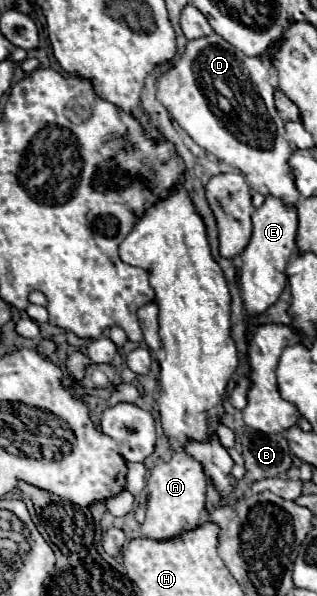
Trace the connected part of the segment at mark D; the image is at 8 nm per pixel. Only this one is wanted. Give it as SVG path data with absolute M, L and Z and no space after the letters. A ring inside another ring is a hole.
M219 34L189 40L181 58L155 80L157 100L193 142L237 168L255 192L295 206L301 194L289 166L293 148L285 138L285 122L275 110L273 94L269 64L259 56L241 54Z

